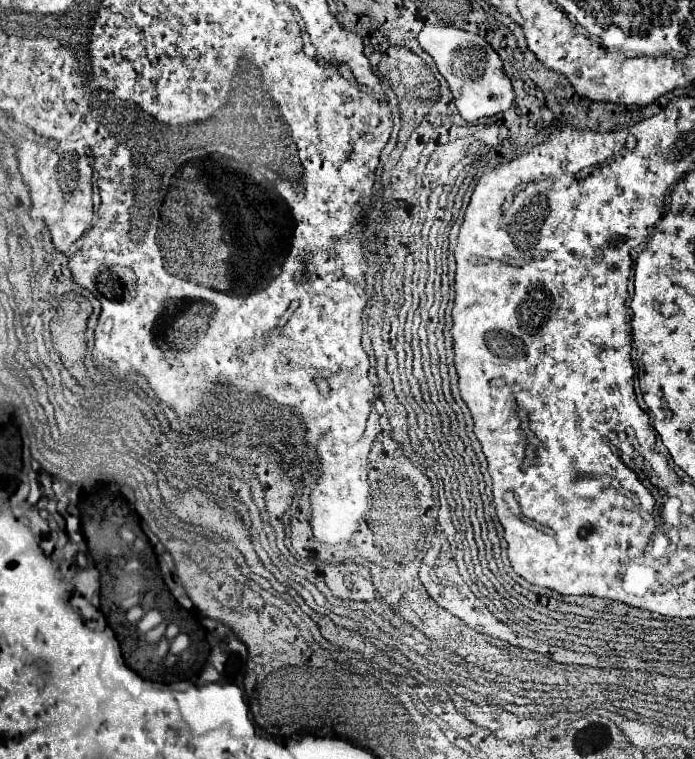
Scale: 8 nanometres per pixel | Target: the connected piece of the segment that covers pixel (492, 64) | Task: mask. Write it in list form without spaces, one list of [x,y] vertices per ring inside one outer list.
[[[427,24],[419,32],[419,44],[435,60],[437,70],[443,74],[455,96],[459,114],[467,122],[477,122],[479,118],[495,116],[499,112],[509,110],[513,102],[511,80],[505,74],[499,54],[489,46],[489,42],[483,36],[459,30],[455,26]]]

